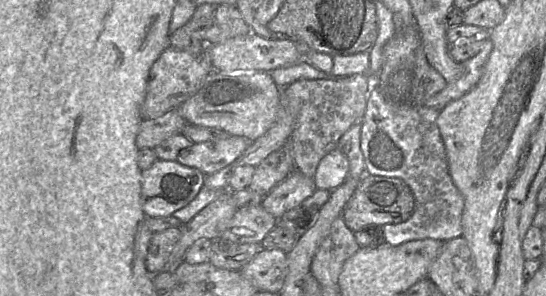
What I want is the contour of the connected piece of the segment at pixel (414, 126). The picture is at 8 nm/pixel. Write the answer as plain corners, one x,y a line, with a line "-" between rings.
377,85
370,92
362,119
360,140
366,174
400,178
408,184
415,198
415,209
408,220
402,223
385,224
381,227
385,242
390,245
397,246
407,241
427,238
445,242
463,234
461,220
464,198
449,173
445,145
437,126
439,114
440,110
426,105
400,107
392,104
386,100

